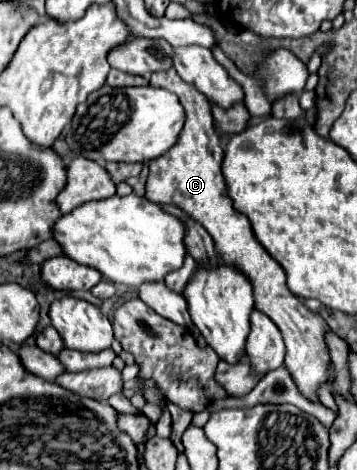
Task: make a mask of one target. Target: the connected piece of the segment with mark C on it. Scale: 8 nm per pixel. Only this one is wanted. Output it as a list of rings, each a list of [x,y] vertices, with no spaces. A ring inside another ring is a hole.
[[[174,68],[166,72],[154,72],[150,76],[150,84],[166,88],[178,96],[180,104],[186,110],[186,122],[174,148],[148,162],[150,176],[146,182],[144,198],[164,206],[176,206],[208,230],[222,262],[238,268],[250,280],[256,310],[266,314],[280,328],[286,344],[284,364],[294,376],[298,390],[306,392],[310,400],[318,400],[316,388],[320,382],[326,382],[326,360],[330,360],[324,344],[324,332],[328,330],[328,324],[318,314],[310,312],[298,296],[290,294],[282,266],[278,266],[278,262],[270,254],[266,254],[266,248],[262,248],[262,244],[258,244],[250,228],[250,220],[242,212],[236,212],[230,196],[226,194],[226,180],[222,176],[224,150],[220,146],[220,136],[216,134],[212,124],[210,102],[192,84],[184,82],[178,72],[174,72]]]

